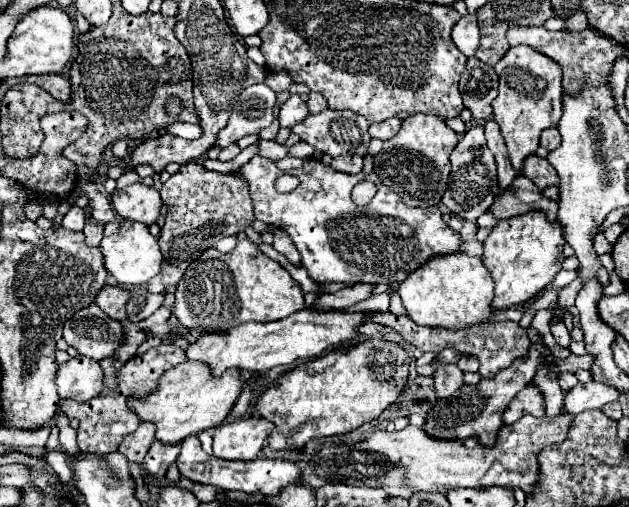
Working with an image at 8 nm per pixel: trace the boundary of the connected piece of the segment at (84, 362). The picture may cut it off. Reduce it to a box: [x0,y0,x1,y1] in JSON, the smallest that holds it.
[58,356,104,400]

